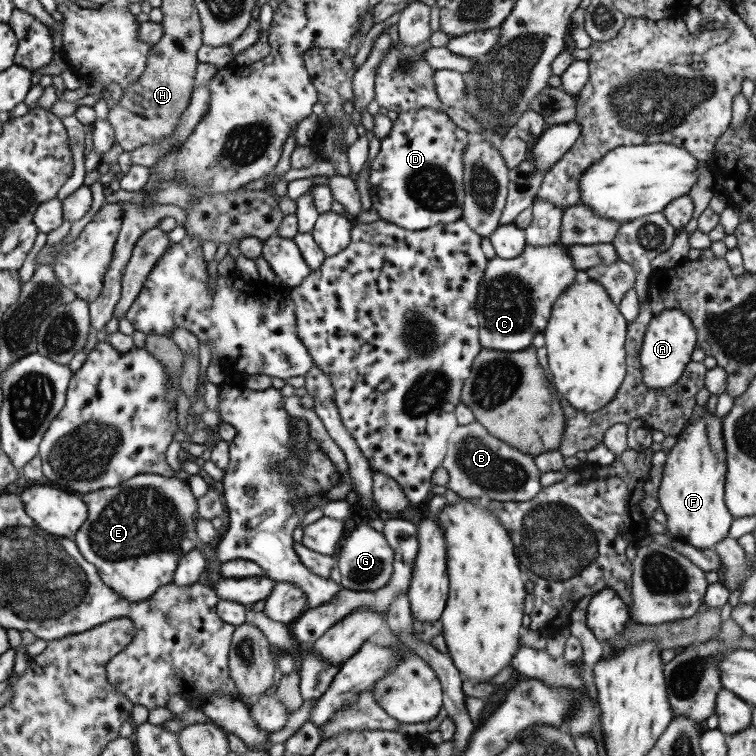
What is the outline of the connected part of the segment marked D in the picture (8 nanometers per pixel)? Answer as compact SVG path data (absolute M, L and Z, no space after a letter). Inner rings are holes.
M415 108L415 110L407 110L407 112L397 113L396 119L391 122L391 128L388 134L379 141L379 150L370 162L368 192L370 196L370 208L374 208L381 220L390 222L391 224L399 226L405 230L416 231L425 230L427 227L435 226L437 224L447 224L453 222L461 216L461 208L464 200L464 186L462 181L462 167L461 153L467 145L467 132L457 127L449 117L445 114L444 110L433 110L433 108Z

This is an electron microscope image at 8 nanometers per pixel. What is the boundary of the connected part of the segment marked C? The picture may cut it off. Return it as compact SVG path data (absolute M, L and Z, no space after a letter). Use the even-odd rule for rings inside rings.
M559 240L548 246L526 244L515 258L491 258L483 268L475 298L478 341L481 348L519 352L531 345L531 338L543 332L551 305L580 273L571 266L567 246Z

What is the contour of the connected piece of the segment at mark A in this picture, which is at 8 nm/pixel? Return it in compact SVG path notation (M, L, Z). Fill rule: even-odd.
M677 308L663 309L649 319L639 348L639 366L642 382L646 388L656 391L669 390L682 375L689 356L695 348L695 327L689 320L689 315Z

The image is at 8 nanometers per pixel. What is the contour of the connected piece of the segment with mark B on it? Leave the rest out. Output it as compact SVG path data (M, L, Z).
M477 422L457 425L447 440L447 451L441 460L441 466L447 471L447 488L450 488L461 499L491 499L499 502L525 502L531 500L541 487L539 486L540 470L535 466L534 458L511 449L507 444L490 436Z

